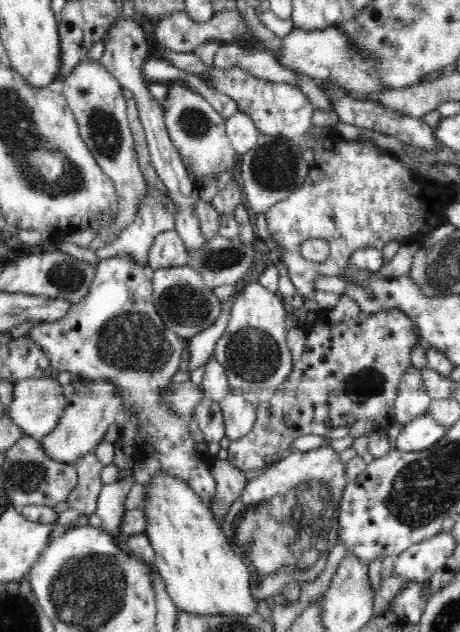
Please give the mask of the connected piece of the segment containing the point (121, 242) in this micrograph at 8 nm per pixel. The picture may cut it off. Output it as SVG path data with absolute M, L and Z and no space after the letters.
M146 183L146 197L144 197L144 201L140 203L140 209L138 209L138 215L134 217L134 221L130 222L124 228L124 231L120 231L120 235L109 245L98 249L95 252L96 256L101 260L116 256L129 257L142 267L146 267L150 272L148 256L156 239L156 235L164 231L175 229L174 216L165 208L165 203L168 200L169 197L167 195L152 190Z

